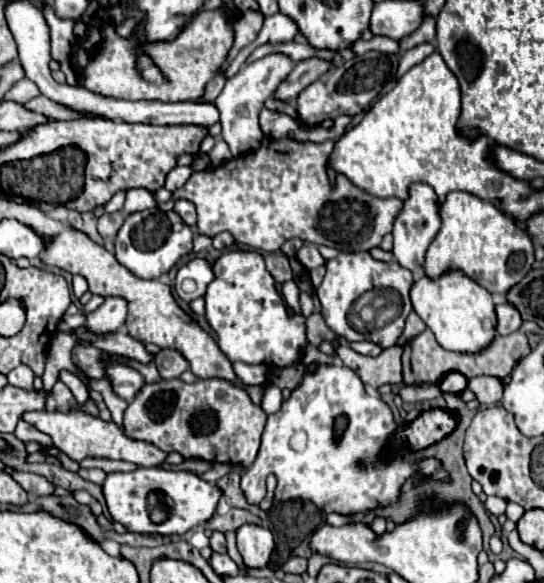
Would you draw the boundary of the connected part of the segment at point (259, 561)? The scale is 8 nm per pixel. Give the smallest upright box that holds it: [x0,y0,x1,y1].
[237,525,273,567]

